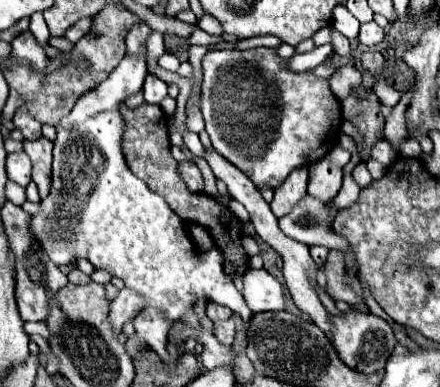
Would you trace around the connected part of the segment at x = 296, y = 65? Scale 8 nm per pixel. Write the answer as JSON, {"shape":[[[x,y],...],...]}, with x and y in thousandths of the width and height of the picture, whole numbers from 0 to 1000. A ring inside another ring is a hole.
{"shape":[[[730,116],[730,121],[716,121],[711,132],[702,137],[670,137],[661,152],[657,152],[657,178],[661,183],[702,183],[720,168],[730,168],[739,152],[748,152],[752,132],[743,132],[743,116]]]}

